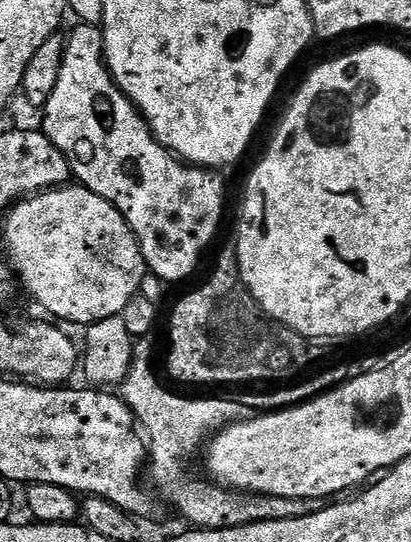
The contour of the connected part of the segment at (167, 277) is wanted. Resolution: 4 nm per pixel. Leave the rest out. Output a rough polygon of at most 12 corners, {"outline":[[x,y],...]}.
{"outline":[[75,24],[40,128],[165,283],[197,271],[226,185],[154,138]]}

